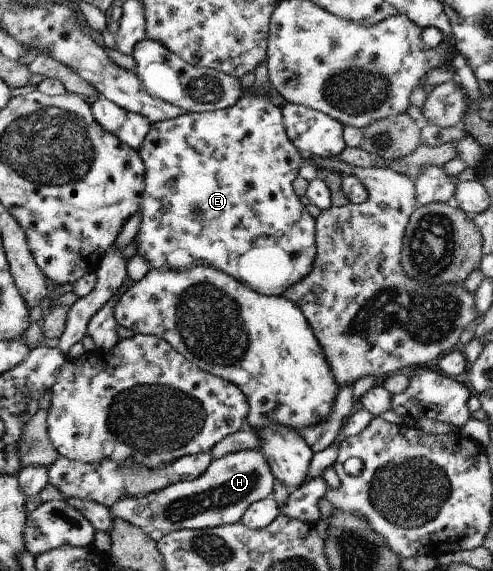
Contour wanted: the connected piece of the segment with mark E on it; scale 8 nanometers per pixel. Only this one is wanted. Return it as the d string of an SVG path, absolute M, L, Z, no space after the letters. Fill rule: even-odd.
M266 58L258 64L255 73L255 80L250 87L250 92L245 92L234 103L234 106L218 109L214 111L204 111L202 113L178 114L176 118L170 118L152 124L150 132L146 135L144 142L138 150L142 162L145 166L144 186L142 188L140 210L141 223L139 231L134 240L136 244L136 254L146 258L150 264L150 270L180 270L190 267L197 267L201 264L217 268L242 284L247 284L252 290L266 295L280 296L298 280L302 280L310 270L314 268L314 258L316 258L316 219L312 217L302 202L296 195L292 182L298 176L300 168L307 163L307 157L300 152L288 138L283 125L283 114L281 108L270 100L271 84L269 72L266 66Z

